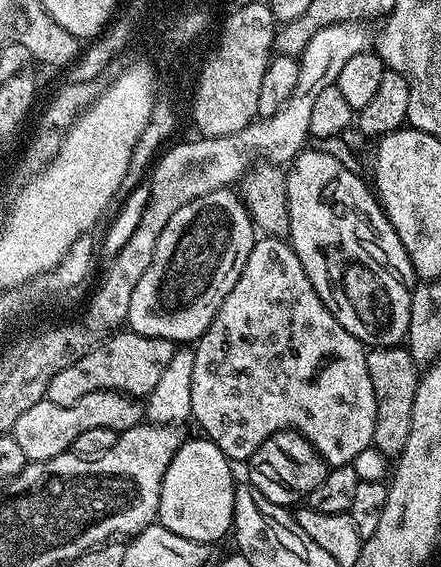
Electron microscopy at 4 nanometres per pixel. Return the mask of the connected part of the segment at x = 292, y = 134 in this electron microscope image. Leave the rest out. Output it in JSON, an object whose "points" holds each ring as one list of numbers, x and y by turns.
{"points":[[338,22,318,31,299,54,300,70,296,86,285,99,284,106,274,115,256,119,230,136,196,137,194,141,184,141,170,149,168,147,159,156,148,179,150,197,138,227,121,251,107,262,108,267,90,301,89,324,95,330,114,331,125,322,132,291,152,261,157,239,180,207,214,190,233,186,241,180,254,160,266,158,273,164,286,165,302,152,310,137,311,110,315,98,325,87,337,84,344,64,353,55,365,52,369,46,363,27,359,22]]}

